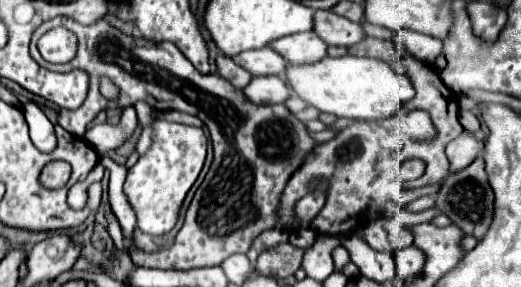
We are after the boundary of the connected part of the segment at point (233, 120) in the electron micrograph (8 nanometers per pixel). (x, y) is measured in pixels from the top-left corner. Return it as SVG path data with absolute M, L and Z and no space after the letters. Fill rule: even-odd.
M54 18L44 22L32 35L30 41L30 55L41 66L54 72L69 72L79 66L81 70L87 72L89 76L89 92L85 102L77 108L77 110L61 110L59 112L59 124L75 134L75 136L83 136L87 130L87 124L101 112L107 110L107 104L111 104L111 108L127 108L127 106L135 106L135 102L145 100L153 110L157 112L165 112L165 110L179 110L179 112L187 112L187 114L195 114L199 116L205 126L209 128L211 140L213 140L213 164L207 172L207 178L203 180L201 188L197 190L187 216L185 216L185 226L179 230L177 240L171 248L161 250L161 252L153 252L153 254L145 254L141 250L131 250L131 260L137 266L147 266L147 268L163 268L163 270L189 270L189 268L203 268L203 266L219 266L227 256L237 254L237 252L247 252L253 238L257 234L261 234L263 230L269 228L277 228L277 208L279 208L279 200L281 200L281 192L287 184L287 180L291 178L291 174L301 166L301 162L305 160L305 156L313 150L315 140L309 136L307 128L303 122L299 122L287 108L285 104L277 104L277 106L255 106L251 102L247 102L245 94L237 88L233 88L227 80L223 80L217 74L199 74L193 64L179 52L179 48L175 48L175 44L171 42L151 42L147 38L133 38L123 34L121 30L113 28L107 18L99 18L99 22L93 22L89 26L83 26L71 18ZM54 25L64 26L68 30L73 30L78 38L78 50L75 58L66 64L51 64L44 60L38 50L37 40L47 31L54 28ZM105 74L109 76L119 88L121 88L121 96L119 100L111 102L105 100L99 94L99 80L97 76Z

